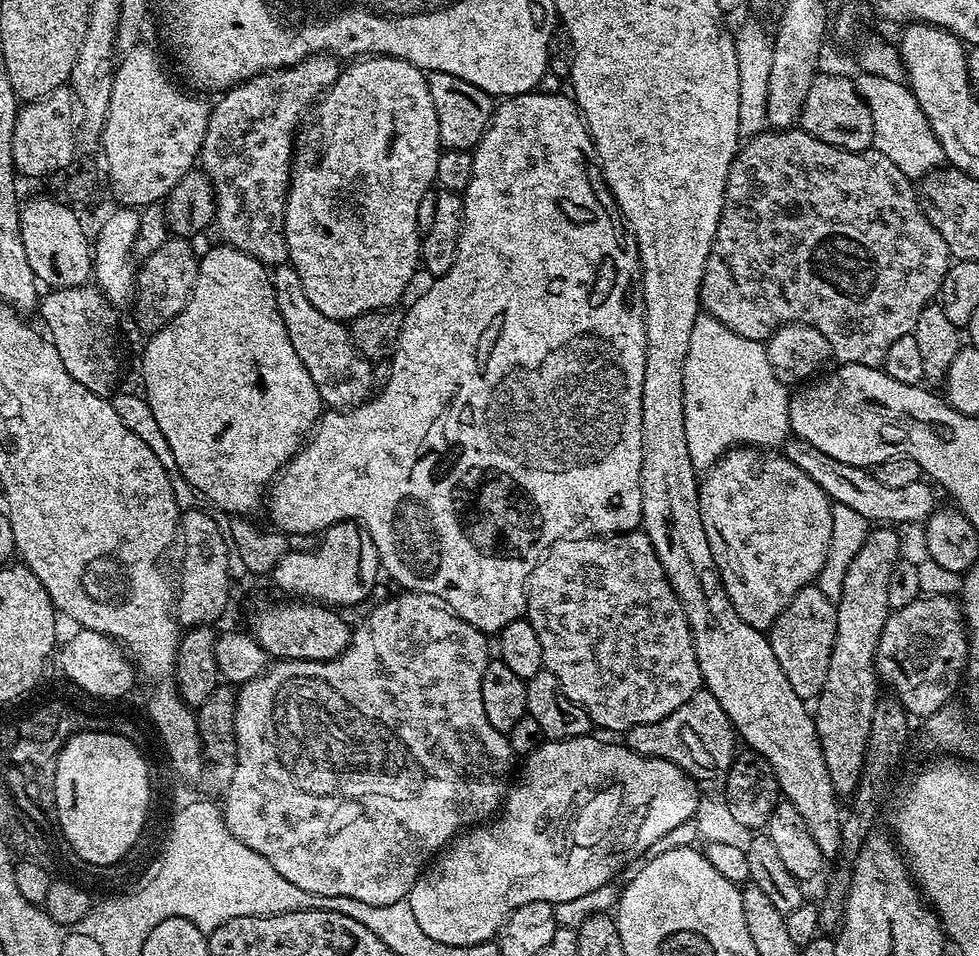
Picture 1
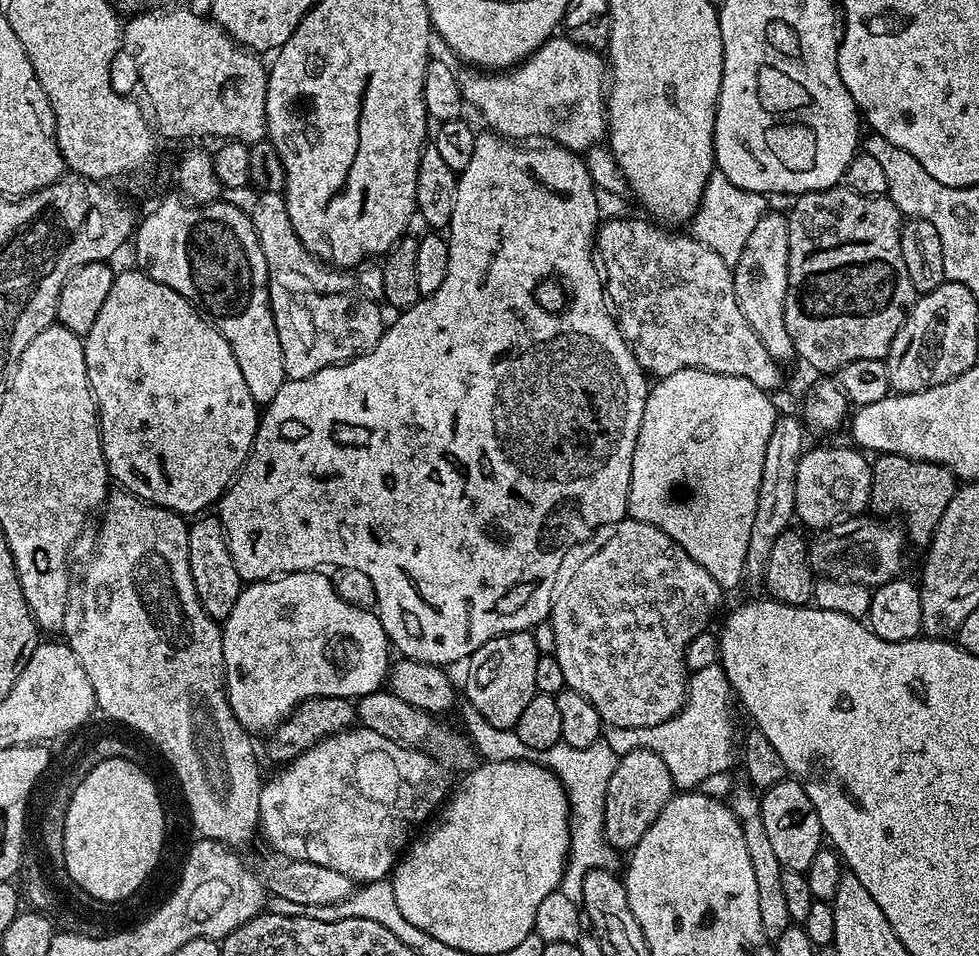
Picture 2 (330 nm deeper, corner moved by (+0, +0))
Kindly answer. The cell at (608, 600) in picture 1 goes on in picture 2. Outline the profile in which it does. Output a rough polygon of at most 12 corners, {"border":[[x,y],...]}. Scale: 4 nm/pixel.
{"border":[[625,518],[573,546],[554,655],[605,725],[687,698],[722,589]]}

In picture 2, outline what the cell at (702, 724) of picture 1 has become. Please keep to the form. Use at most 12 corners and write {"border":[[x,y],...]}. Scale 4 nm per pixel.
{"border":[[658,754],[619,757],[604,832],[635,848],[673,795]]}

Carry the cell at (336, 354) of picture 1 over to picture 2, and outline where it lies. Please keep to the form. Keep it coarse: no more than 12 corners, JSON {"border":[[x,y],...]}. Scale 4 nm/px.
{"border":[[281,193],[250,215],[285,377],[372,351],[381,305],[302,246]]}

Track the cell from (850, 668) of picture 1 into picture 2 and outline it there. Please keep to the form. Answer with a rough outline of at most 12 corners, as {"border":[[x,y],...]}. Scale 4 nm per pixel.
{"border":[[880,454],[870,508],[928,542],[957,477],[941,464]]}

